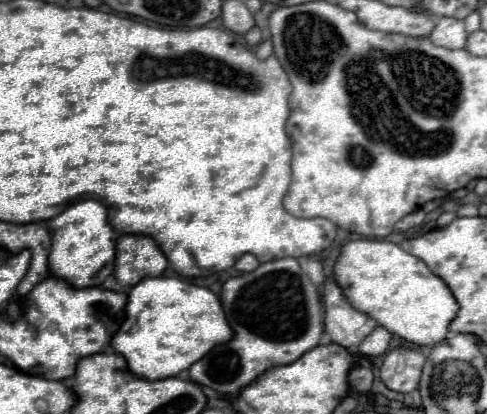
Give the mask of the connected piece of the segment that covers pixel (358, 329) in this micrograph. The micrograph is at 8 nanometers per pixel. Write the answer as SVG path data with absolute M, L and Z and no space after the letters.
M328 277L324 283L324 325L330 339L346 349L356 347L370 331L374 331L376 321L354 309L346 297L342 295L342 289L334 281L334 277Z

